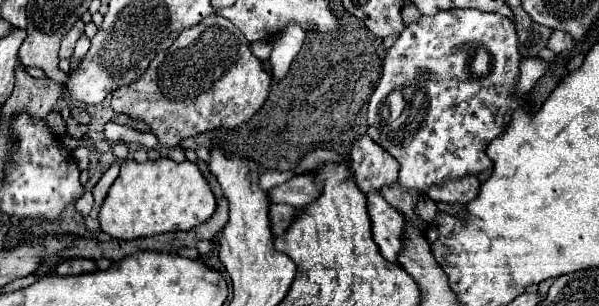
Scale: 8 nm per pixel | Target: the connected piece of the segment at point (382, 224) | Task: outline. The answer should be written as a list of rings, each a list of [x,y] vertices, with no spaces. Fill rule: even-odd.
[[[367,193],[367,211],[371,219],[373,241],[377,243],[381,255],[387,261],[397,263],[397,253],[403,245],[401,233],[405,227],[405,219],[399,211],[395,211],[381,193]]]

